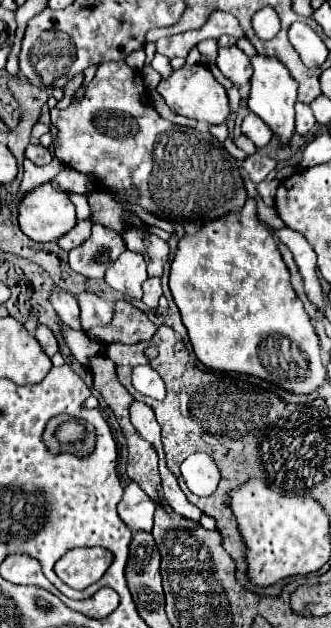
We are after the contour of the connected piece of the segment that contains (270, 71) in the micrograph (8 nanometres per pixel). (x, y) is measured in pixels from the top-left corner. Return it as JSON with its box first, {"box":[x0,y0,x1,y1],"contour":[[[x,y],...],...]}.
{"box":[248,55,298,147],"contour":[[[256,55],[250,61],[254,67],[254,75],[250,79],[252,89],[250,89],[250,97],[248,97],[248,107],[280,139],[280,147],[288,147],[290,139],[294,137],[294,103],[296,103],[296,89],[298,89],[296,81],[288,75],[288,69],[276,59]]]}

